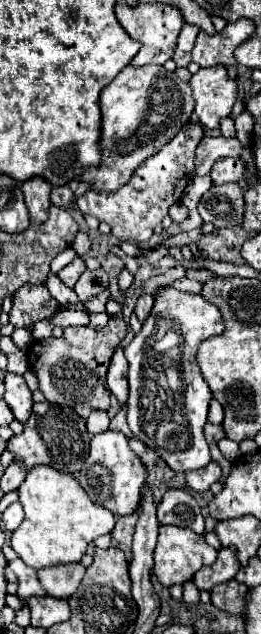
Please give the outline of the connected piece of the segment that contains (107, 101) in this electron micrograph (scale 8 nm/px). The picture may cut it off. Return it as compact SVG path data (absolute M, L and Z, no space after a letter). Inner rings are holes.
M127 65L103 91L101 91L101 149L103 161L99 169L85 169L81 181L93 185L93 191L117 191L133 175L133 169L147 157L167 145L181 125L193 113L193 97L189 83L177 79L163 65Z

